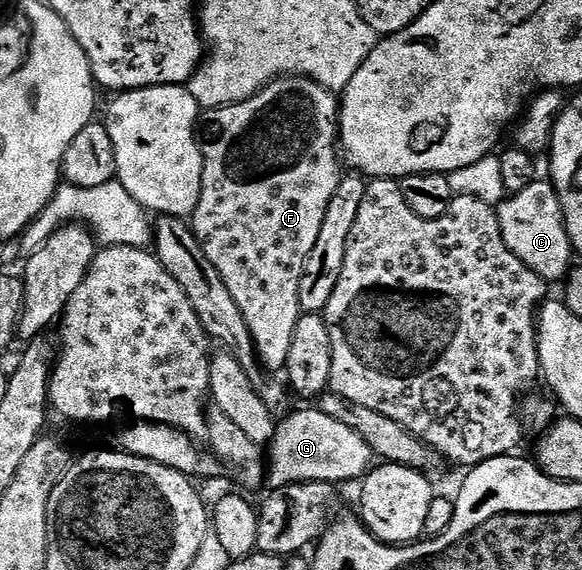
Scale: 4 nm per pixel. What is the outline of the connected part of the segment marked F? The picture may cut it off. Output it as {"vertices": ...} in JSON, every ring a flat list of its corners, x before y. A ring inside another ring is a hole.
{"vertices":[[282,75,242,103,233,103,229,107,214,107,204,112,199,123,199,142,203,161,203,181,199,205,191,216,191,226,197,240,203,245,203,253,207,253,207,261,219,269,219,277,223,277,223,285,235,297,235,305,239,305,239,313,243,313,243,321,251,329,251,337,255,341,258,360,266,372,284,372,287,353,291,353,291,337,295,333,295,325,303,314,299,301,299,281,303,277,303,269,307,265,307,257,311,257,311,249,315,249,315,241,319,241,319,229,323,229,323,217,327,213,327,205,331,205,331,197,335,197,335,189,341,184,343,171,337,168,339,163,339,99,334,92,327,90,313,79,303,75]]}

